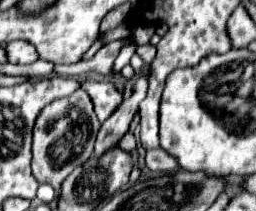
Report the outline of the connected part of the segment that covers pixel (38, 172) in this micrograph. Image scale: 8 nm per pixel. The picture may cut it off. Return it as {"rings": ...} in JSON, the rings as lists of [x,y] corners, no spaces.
{"rings":[[[80,88],[78,92],[50,102],[34,126],[32,142],[32,174],[40,184],[52,184],[60,192],[62,180],[76,168],[82,166],[94,152],[94,140],[100,130],[100,122],[94,114],[90,96]]]}

